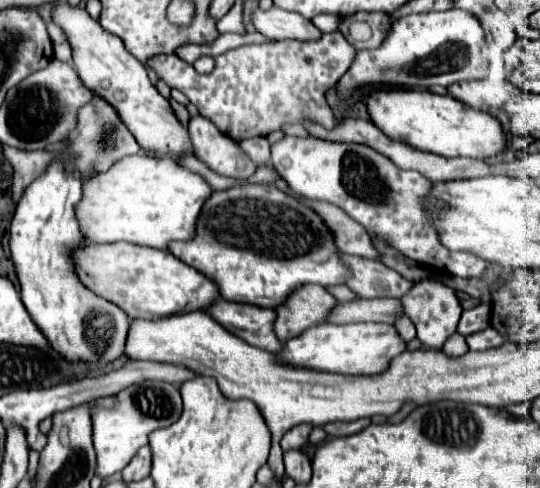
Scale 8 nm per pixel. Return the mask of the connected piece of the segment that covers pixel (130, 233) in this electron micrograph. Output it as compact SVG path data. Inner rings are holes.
M136 154L124 156L106 172L82 178L82 200L74 210L86 242L130 242L166 250L170 240L194 236L194 218L210 190L202 176L192 174L170 158Z

